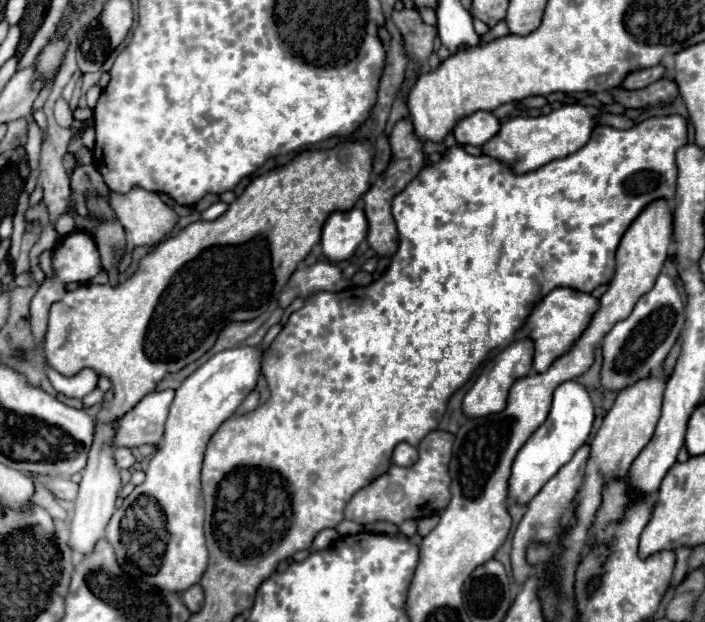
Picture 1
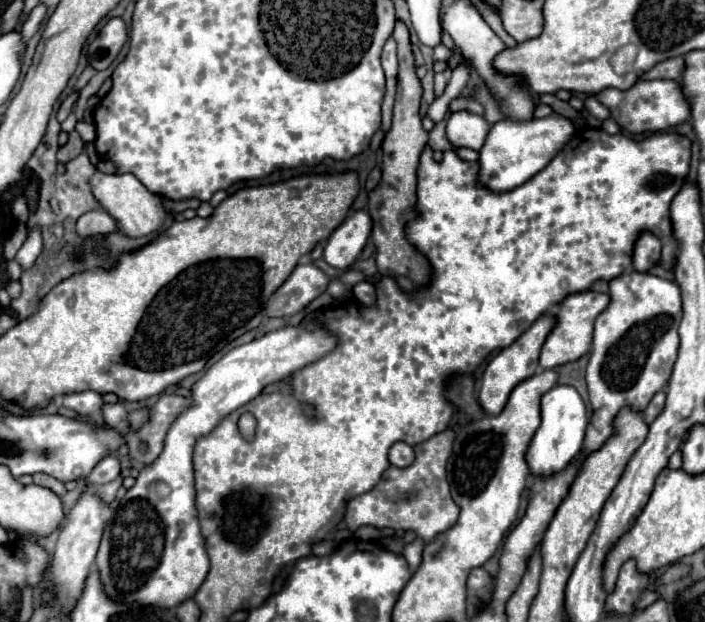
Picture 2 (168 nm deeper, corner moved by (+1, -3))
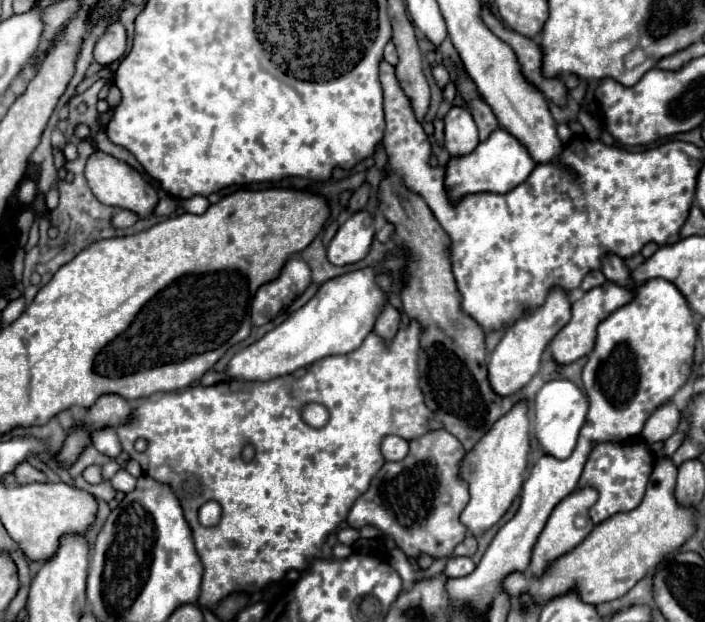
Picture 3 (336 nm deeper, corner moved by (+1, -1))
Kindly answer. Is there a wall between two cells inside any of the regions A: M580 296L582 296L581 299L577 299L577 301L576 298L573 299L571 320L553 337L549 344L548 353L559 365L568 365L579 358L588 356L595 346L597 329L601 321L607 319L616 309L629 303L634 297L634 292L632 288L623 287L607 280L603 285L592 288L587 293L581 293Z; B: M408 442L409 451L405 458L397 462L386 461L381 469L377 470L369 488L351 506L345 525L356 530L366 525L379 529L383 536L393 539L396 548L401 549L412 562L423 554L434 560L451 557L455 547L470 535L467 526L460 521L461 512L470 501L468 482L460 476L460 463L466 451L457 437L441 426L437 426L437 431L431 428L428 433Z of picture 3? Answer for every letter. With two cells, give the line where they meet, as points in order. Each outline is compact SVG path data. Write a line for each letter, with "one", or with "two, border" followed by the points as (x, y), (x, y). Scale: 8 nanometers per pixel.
A: one
B: one

